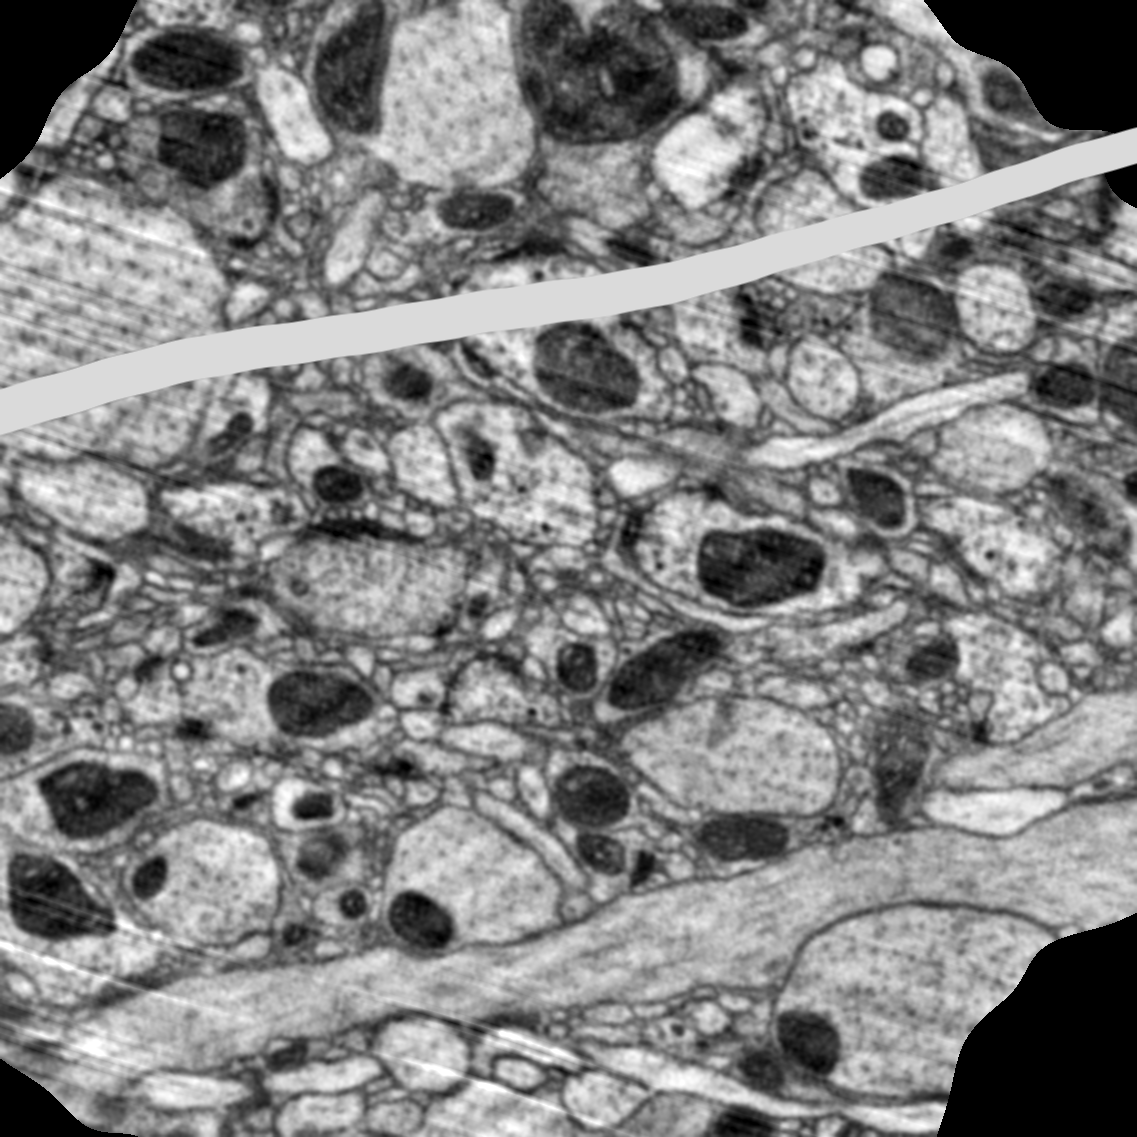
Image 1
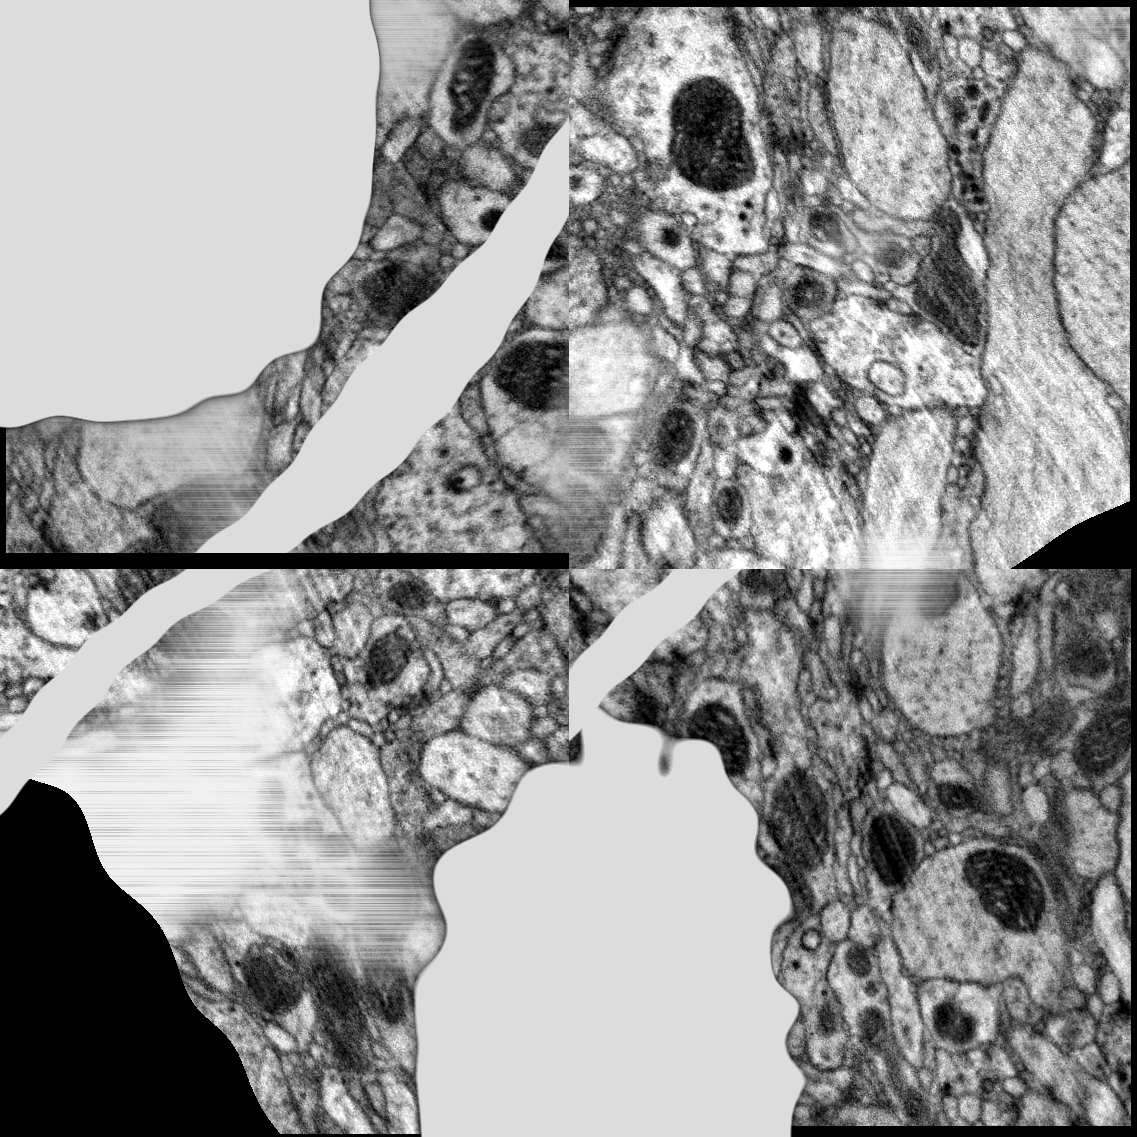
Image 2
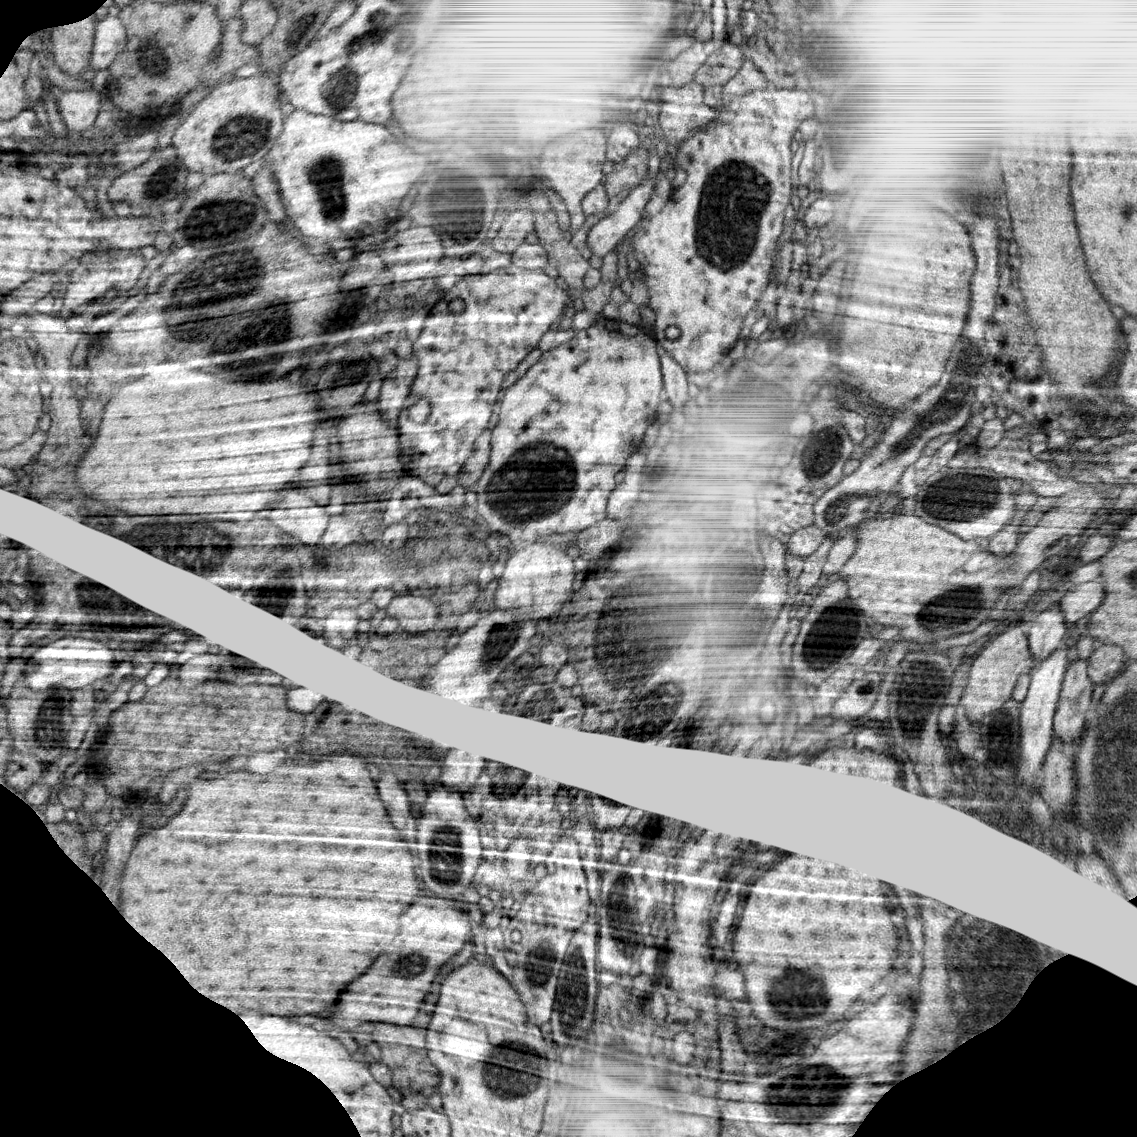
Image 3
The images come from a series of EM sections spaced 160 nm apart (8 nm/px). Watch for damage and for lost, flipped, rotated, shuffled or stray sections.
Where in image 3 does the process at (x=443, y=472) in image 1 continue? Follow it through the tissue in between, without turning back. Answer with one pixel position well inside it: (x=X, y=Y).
(x=538, y=581)

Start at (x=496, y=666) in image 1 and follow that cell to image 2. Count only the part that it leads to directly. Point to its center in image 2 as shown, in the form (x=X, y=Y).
(x=803, y=981)

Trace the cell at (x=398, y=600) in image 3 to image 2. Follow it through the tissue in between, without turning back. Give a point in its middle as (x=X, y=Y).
(x=397, y=231)

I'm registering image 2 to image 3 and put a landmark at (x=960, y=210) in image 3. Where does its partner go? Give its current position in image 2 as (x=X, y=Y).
(x=943, y=227)

